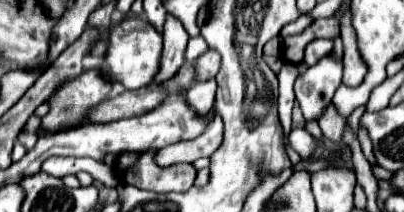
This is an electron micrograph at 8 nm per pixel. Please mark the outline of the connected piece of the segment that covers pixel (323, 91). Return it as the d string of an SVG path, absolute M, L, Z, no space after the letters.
M335 38L333 42L335 42L335 54L337 52L341 54L341 62L323 58L323 62L317 62L315 66L307 68L295 80L295 100L301 106L305 122L311 120L319 122L323 110L329 106L335 90L341 84L341 72L343 72L341 38Z

